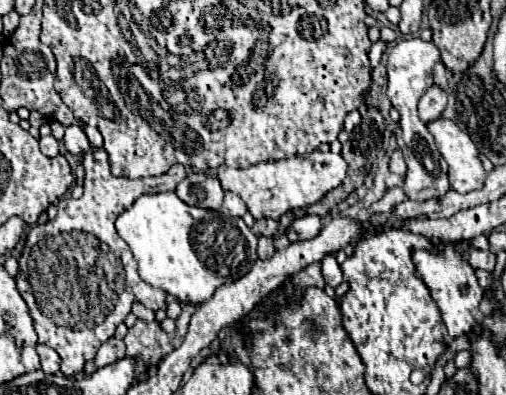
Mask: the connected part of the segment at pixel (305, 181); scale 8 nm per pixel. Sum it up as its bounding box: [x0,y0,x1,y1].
[218,150,348,220]

